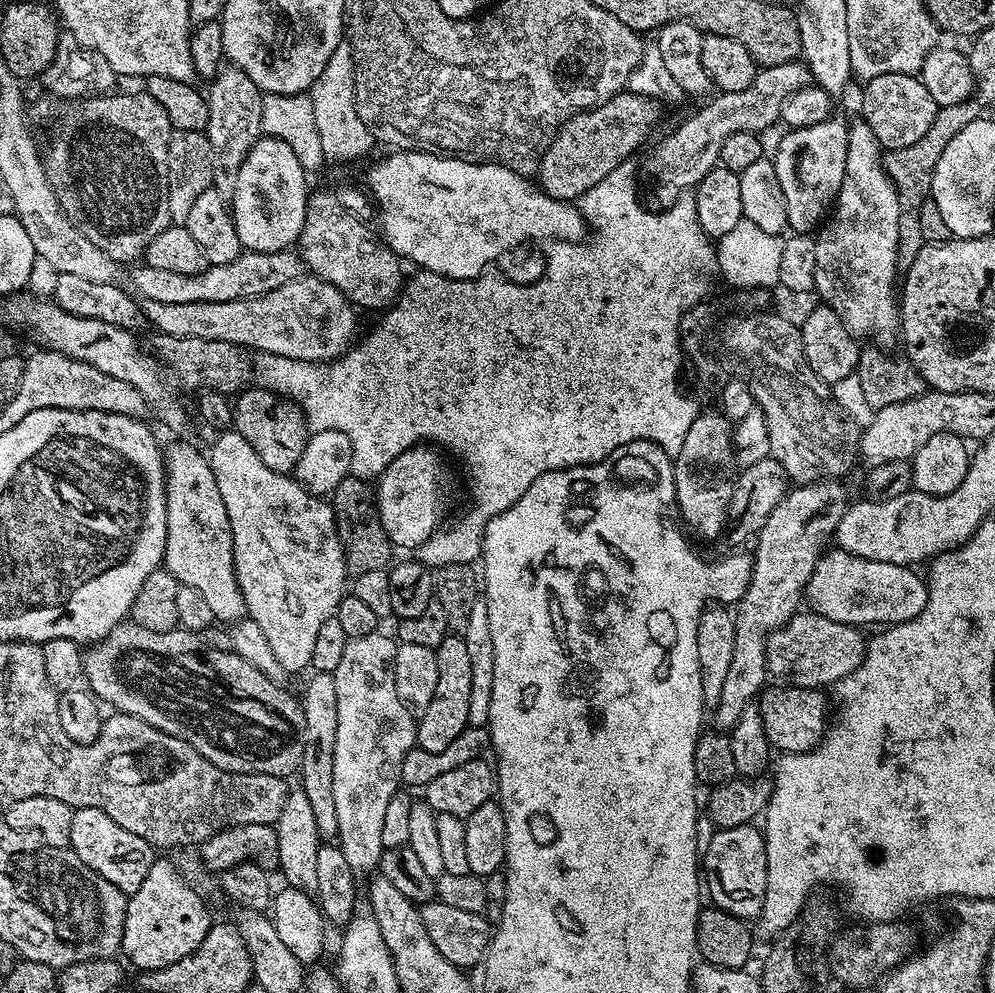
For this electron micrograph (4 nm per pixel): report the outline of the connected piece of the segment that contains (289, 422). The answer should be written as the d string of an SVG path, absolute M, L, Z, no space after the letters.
M259 386L245 387L235 397L231 427L238 434L242 434L246 442L250 442L254 454L258 454L258 458L262 458L262 462L266 462L270 470L285 474L295 469L298 458L302 458L302 450L310 435L310 429L299 404L285 400L276 392Z

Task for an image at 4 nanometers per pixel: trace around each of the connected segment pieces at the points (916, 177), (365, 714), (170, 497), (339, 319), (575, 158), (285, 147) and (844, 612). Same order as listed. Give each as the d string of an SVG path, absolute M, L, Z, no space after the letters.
M972 102L946 106L937 111L934 126L930 126L930 130L926 130L926 134L922 134L922 138L918 138L918 142L912 143L911 146L893 148L883 153L884 173L896 187L900 203L898 250L896 251L897 269L907 270L914 262L918 250L922 250L926 243L922 238L922 229L918 226L918 210L922 206L922 202L929 199L932 190L932 171L938 158L942 158L942 150L946 150L950 138L954 138L954 134L958 134L958 130L962 130L962 126L977 119L977 116L978 112Z
M377 630L362 638L349 640L342 653L342 662L338 662L338 670L332 673L334 694L338 694L338 732L334 734L332 774L334 807L338 813L338 847L342 854L346 854L346 862L350 862L352 871L357 874L372 874L379 869L380 855L386 851L382 842L382 826L386 822L386 810L392 797L401 787L402 758L417 747L417 717L394 686L392 663L397 641L389 633L388 636L383 630Z
M172 444L163 449L164 457L164 501L166 502L166 546L164 547L163 567L180 585L186 584L198 590L202 598L206 598L213 617L220 622L235 622L245 619L246 609L240 587L236 581L234 570L234 546L230 518L226 514L226 506L222 503L222 494L218 494L218 486L214 482L214 474L208 465L208 457L199 452L192 444Z
M311 274L252 300L181 304L147 301L142 312L147 319L148 316L152 319L155 331L166 336L221 340L256 352L313 362L335 361L353 343L352 331L356 328L352 318L354 308L348 297Z
M625 90L614 98L593 108L572 113L567 123L556 129L556 135L548 141L544 152L539 153L540 181L538 187L550 198L565 202L579 201L590 186L594 186L610 174L644 138L651 134L656 119L660 116L661 105L649 96L640 96L635 90Z
M261 138L246 154L238 170L236 184L230 190L230 207L238 238L247 251L282 252L291 249L299 241L310 195L310 188L304 185L304 176L306 169L298 162L294 150L290 150L290 146L281 140Z
M825 551L808 577L806 604L811 611L839 624L891 626L914 618L926 606L928 585L912 573L911 567L835 551Z

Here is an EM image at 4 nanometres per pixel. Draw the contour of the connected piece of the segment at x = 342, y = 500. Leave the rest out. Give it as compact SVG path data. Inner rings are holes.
M349 475L330 494L332 513L336 519L336 529L340 545L344 551L344 570L355 578L369 570L388 568L393 563L394 545L388 541L386 530L382 530L380 515L376 509L376 493L367 479Z

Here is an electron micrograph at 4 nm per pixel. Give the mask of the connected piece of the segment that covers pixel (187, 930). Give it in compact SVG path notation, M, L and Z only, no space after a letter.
M157 858L142 886L138 886L138 890L128 897L120 943L123 959L128 959L136 970L147 970L170 966L194 951L214 923L214 917L208 913L203 898L195 891L199 892L185 879L177 865L175 868L170 861Z

